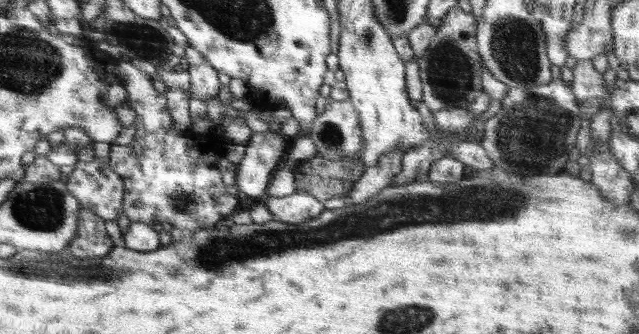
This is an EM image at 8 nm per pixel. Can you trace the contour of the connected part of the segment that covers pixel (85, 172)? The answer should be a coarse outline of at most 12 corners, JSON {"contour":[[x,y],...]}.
{"contour":[[95,156],[64,181],[81,207],[122,216],[124,184]]}

